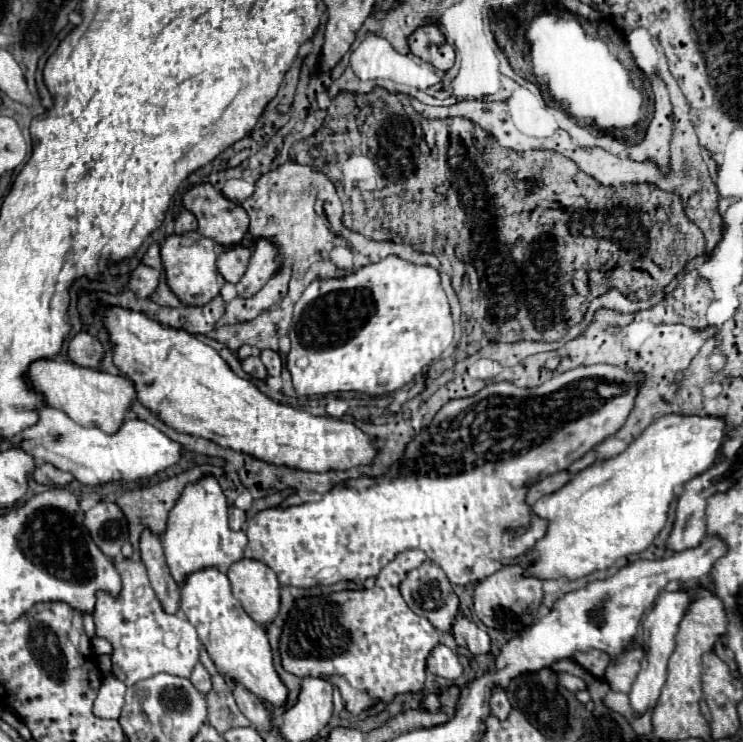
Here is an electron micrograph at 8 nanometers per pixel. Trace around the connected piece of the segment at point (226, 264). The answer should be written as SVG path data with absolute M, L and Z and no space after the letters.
M233 247L231 251L225 251L225 253L219 253L217 257L217 271L223 275L225 281L229 283L237 283L247 265L249 265L249 259L251 259L251 251L247 247Z

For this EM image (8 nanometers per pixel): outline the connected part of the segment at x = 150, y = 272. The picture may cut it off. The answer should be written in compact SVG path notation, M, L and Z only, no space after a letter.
M137 265L131 275L129 275L129 283L127 287L137 293L137 297L149 297L159 281L159 271L147 265Z

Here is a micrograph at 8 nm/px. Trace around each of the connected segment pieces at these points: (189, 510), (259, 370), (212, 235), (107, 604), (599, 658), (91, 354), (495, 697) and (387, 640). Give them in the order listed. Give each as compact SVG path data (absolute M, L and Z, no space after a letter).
M205 475L199 481L185 485L177 503L169 511L167 531L163 533L167 565L177 583L181 583L189 573L205 567L219 567L219 571L227 573L227 569L243 557L247 545L245 531L229 529L227 511L227 497L213 475Z
M247 357L247 359L243 359L241 361L241 365L243 365L243 371L247 373L247 375L251 375L251 377L255 377L255 379L265 379L267 377L267 371L265 371L265 365L261 363L261 359L259 357Z
M211 183L191 187L183 195L183 207L199 221L199 233L219 245L237 245L249 227L249 217L239 203L225 199Z
M139 557L113 561L113 565L121 575L121 591L119 595L97 591L97 603L93 609L97 637L103 637L113 645L111 673L127 687L157 673L189 677L201 651L195 627L183 613L171 615L163 611L155 591L149 585L145 563Z
M589 651L589 653L577 653L575 661L583 667L583 669L589 669L589 673L593 673L593 677L601 679L611 657L607 653L601 653L601 651Z
M77 333L75 337L69 339L67 357L71 363L75 363L79 367L95 369L101 361L101 353L103 353L101 343L89 333Z
M495 685L495 687L493 687L493 695L491 695L489 705L491 705L491 713L497 715L499 719L505 719L505 717L509 715L511 703L509 703L509 699L507 699L507 695L505 695L505 689L503 689L501 685Z
M409 549L399 553L391 563L387 563L381 569L375 587L371 589L355 589L355 591L345 589L329 595L311 595L295 599L279 637L279 655L283 669L297 677L335 679L337 689L343 697L343 705L351 715L361 715L377 701L389 703L399 693L421 693L427 673L427 657L439 645L439 633L425 617L415 615L405 605L397 585L405 579L405 573L409 569L421 565L425 559L427 555L423 551Z

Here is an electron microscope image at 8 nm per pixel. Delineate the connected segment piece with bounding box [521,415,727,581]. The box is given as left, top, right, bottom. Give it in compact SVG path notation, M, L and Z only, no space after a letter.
M665 415L653 421L623 453L613 459L599 461L587 469L573 475L557 493L541 497L533 507L533 515L547 521L545 535L535 543L533 549L521 555L521 565L525 567L525 577L535 577L541 581L567 577L571 581L587 577L595 571L609 569L617 559L629 553L645 551L655 535L665 527L669 503L677 497L679 487L693 479L695 475L709 469L721 459L719 449L725 441L725 423L717 417L685 417L685 415Z

